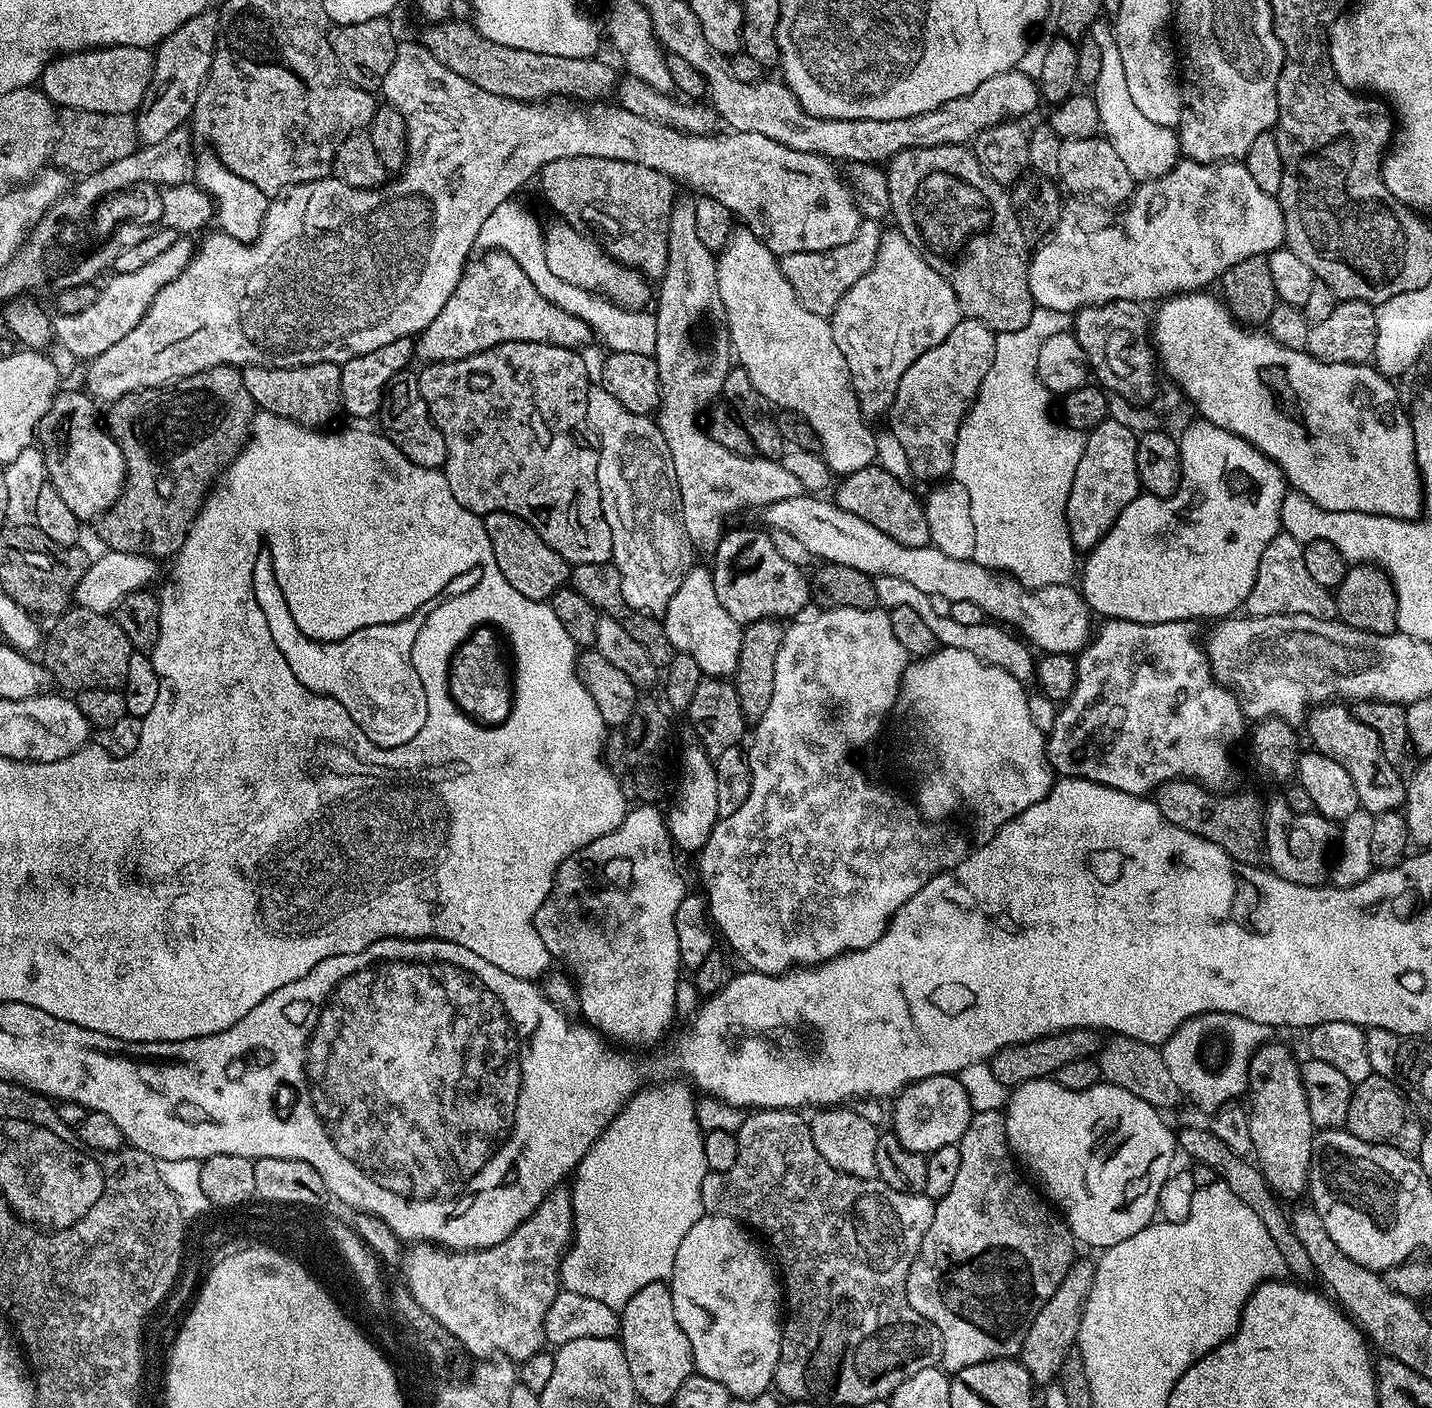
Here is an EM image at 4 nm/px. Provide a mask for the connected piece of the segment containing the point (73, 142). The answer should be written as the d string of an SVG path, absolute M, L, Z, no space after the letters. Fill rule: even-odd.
M69 108L63 113L62 127L54 145L54 164L73 177L89 176L110 166L110 162L118 162L134 154L137 147L135 115L102 114Z

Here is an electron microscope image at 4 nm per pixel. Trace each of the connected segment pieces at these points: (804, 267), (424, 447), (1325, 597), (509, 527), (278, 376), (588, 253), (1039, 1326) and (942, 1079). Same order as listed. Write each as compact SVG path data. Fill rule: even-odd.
M864 218L860 221L855 238L842 246L834 246L821 252L799 252L779 257L782 274L786 274L786 282L794 286L798 302L802 302L802 306L810 310L810 314L831 317L842 294L846 294L846 290L850 290L850 286L854 286L854 282L858 282L858 278L862 278L862 274L866 274L874 266L881 235L881 221Z
M405 370L399 372L392 379L384 398L384 428L388 441L396 447L410 462L423 468L443 469L446 462L446 438L442 438L442 430L432 420L428 413L426 398L422 398L420 378L415 371Z
M1281 532L1272 539L1258 562L1258 574L1254 578L1254 590L1250 590L1246 612L1249 616L1276 616L1279 612L1297 612L1319 620L1336 616L1336 598L1329 589L1318 586L1306 571L1304 544L1289 532Z
M491 512L483 518L486 538L490 538L490 546L494 550L494 562L498 562L498 570L502 570L502 578L531 600L551 601L553 594L562 587L570 576L570 565L531 528L522 518L509 512Z
M318 362L297 368L257 368L248 366L243 369L242 375L246 382L246 390L250 390L250 398L254 398L257 409L273 412L287 420L303 424L306 428L323 429L336 415L342 412L342 374L339 364Z
M559 222L552 229L547 229L544 238L546 250L546 266L550 266L550 274L562 278L562 282L570 282L570 286L584 288L590 293L599 294L622 308L644 310L653 299L653 289L649 281L634 268L619 264L603 247L600 248L587 236L587 231L568 222ZM584 231L584 232L579 232ZM648 304L648 305L647 305Z
M1083 1258L1073 1260L1066 1278L1062 1278L1058 1290L1054 1290L1050 1302L1046 1302L1046 1306L1038 1310L1022 1342L1022 1350L1018 1357L1020 1364L1026 1366L1033 1385L1047 1386L1053 1383L1059 1377L1066 1358L1073 1355L1077 1347L1076 1335L1082 1322L1082 1310L1090 1294L1090 1286L1094 1282L1095 1273L1096 1266L1091 1259L1089 1261Z
M955 1075L931 1076L907 1084L895 1097L894 1103L891 1131L895 1132L902 1146L915 1152L927 1154L942 1150L942 1146L959 1144L972 1121L971 1098Z

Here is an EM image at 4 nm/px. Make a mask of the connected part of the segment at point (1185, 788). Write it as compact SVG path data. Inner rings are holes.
M1168 780L1160 785L1154 793L1154 799L1158 810L1174 826L1182 826L1182 830L1190 830L1190 834L1198 834L1206 842L1214 842L1230 858L1238 864L1257 863L1256 859L1261 859L1262 845L1264 842L1264 813L1261 805L1256 805L1256 800L1252 796L1224 796L1228 794L1217 794L1215 791L1203 788L1195 780Z

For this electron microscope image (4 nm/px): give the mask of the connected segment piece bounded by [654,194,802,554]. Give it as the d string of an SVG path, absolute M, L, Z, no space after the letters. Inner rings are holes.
M677 195L672 207L666 270L658 287L660 292L658 288L654 296L658 326L654 355L660 383L658 423L674 458L674 474L680 487L680 510L684 513L688 541L693 549L700 551L701 548L712 554L725 531L727 516L743 508L762 510L767 504L782 502L782 498L801 495L802 489L798 478L794 478L779 459L759 454L730 454L726 446L714 442L702 423L701 417L723 393L726 374L734 366L734 360L730 355L727 331L720 330L712 345L696 341L696 328L709 324L712 328L723 329L728 323L728 315L726 306L722 306L722 294L718 294L716 256L698 239L698 214L693 197Z

